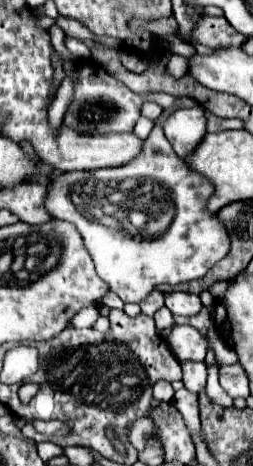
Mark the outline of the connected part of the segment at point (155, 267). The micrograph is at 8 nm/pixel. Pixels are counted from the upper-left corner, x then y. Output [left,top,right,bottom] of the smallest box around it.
[46,98,230,302]

